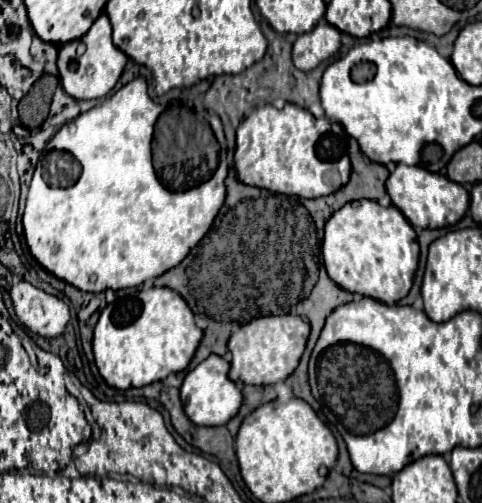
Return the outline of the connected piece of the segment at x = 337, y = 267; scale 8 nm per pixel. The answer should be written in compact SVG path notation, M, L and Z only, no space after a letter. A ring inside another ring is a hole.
M374 200L348 202L326 222L322 242L324 266L328 276L344 290L370 296L384 304L396 304L412 286L420 246L412 224L396 206L380 206Z

